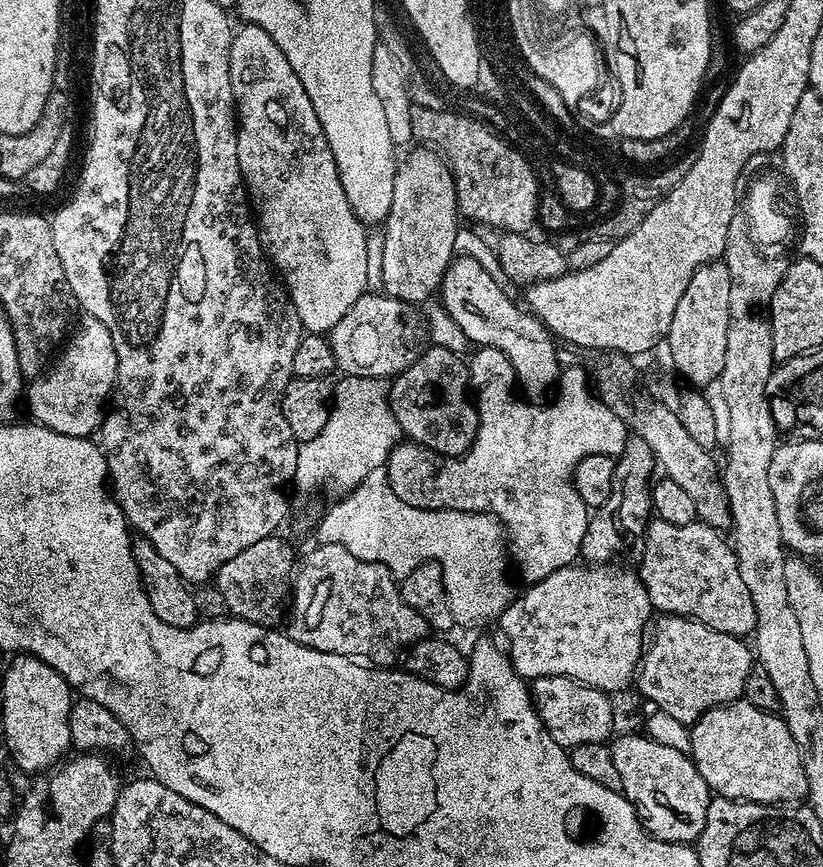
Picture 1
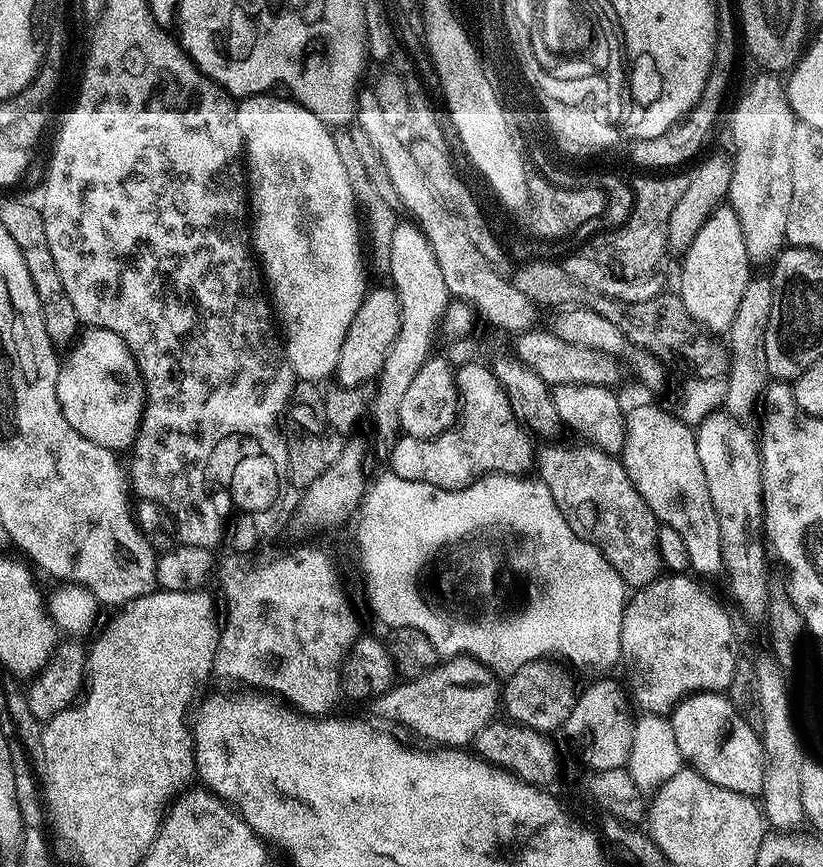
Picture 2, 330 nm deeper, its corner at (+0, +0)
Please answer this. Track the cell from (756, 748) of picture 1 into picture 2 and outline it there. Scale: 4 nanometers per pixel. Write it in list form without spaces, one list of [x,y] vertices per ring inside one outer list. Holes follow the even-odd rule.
[[[697,692],[687,695],[670,713],[674,742],[678,742],[681,757],[697,772],[701,772],[710,782],[718,786],[726,786],[726,790],[734,790],[743,796],[759,797],[764,790],[764,747],[757,729],[751,728],[734,710],[727,695],[719,692]]]

